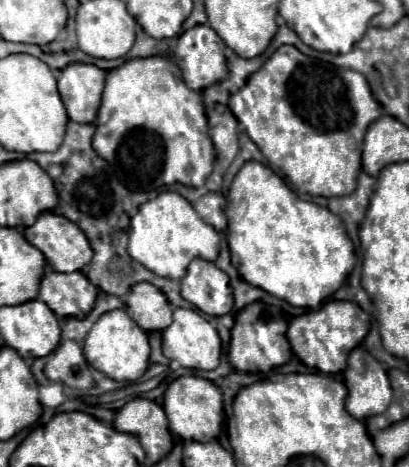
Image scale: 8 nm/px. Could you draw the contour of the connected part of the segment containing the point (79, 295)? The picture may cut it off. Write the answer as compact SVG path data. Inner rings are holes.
M49 273L41 281L39 297L59 317L83 319L95 305L97 287L81 273Z

